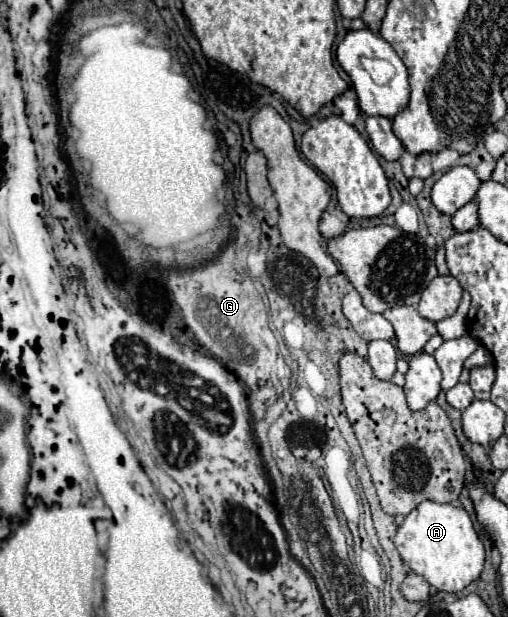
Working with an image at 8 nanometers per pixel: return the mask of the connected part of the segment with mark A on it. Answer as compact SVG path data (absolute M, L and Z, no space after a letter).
M423 501L413 509L397 529L395 547L417 575L425 577L435 589L447 593L459 593L471 581L477 581L485 563L485 549L473 529L471 517L463 507L453 507L449 503Z

